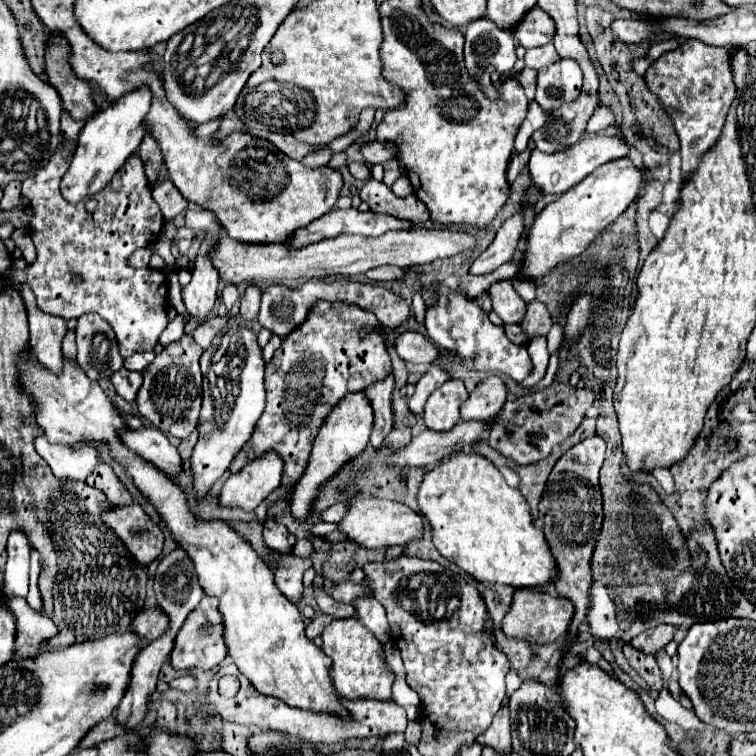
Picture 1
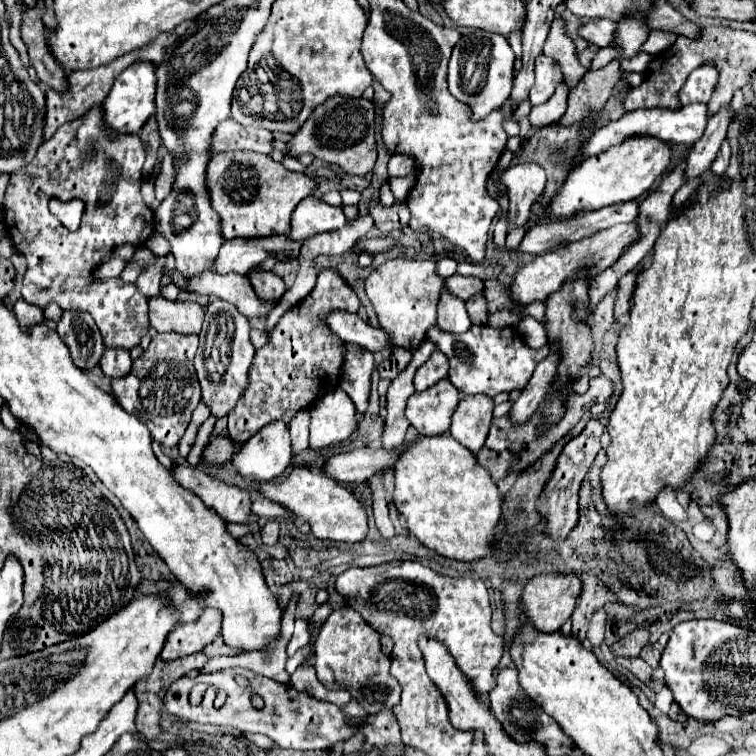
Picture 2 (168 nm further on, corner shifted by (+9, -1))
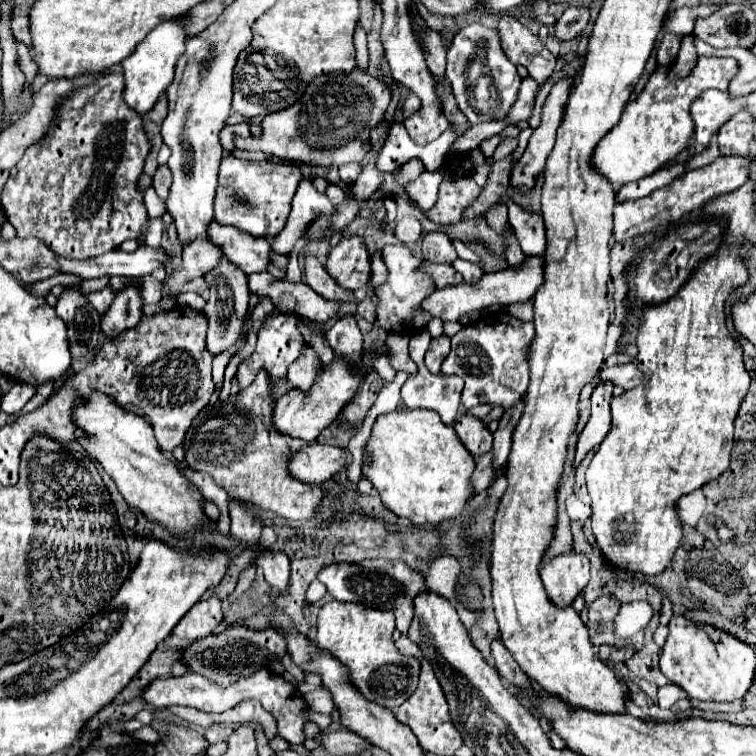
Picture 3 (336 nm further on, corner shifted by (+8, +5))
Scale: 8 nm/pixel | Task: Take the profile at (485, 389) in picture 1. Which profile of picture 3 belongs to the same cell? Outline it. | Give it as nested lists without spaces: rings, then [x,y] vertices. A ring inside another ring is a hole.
[[[461,417],[455,423],[455,431],[461,439],[461,443],[467,447],[467,451],[473,457],[479,457],[487,451],[491,451],[491,443],[493,443],[493,435],[487,431],[487,427],[477,419],[477,417]]]

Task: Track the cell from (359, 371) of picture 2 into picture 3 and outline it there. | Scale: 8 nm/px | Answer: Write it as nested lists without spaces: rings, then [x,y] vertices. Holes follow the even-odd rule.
[[[345,315],[339,319],[333,329],[327,333],[327,341],[333,347],[335,353],[345,357],[347,361],[357,363],[361,359],[361,349],[363,349],[363,335],[355,323],[353,315]]]

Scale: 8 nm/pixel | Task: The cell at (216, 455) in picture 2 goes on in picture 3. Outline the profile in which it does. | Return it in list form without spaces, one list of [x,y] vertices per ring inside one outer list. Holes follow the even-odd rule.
[[[257,373],[255,381],[247,389],[239,391],[237,395],[231,395],[225,401],[225,407],[221,401],[215,401],[213,405],[207,405],[193,419],[193,425],[189,427],[185,441],[183,441],[185,461],[191,469],[211,475],[215,479],[215,483],[227,491],[229,499],[243,501],[255,509],[273,511],[285,519],[301,521],[301,519],[307,519],[313,515],[313,509],[325,497],[325,491],[317,485],[301,483],[289,475],[287,465],[285,465],[287,463],[285,457],[289,455],[289,449],[285,443],[285,435],[277,433],[277,429],[273,429],[273,405],[275,405],[275,401],[273,401],[273,397],[269,397],[269,373]]]

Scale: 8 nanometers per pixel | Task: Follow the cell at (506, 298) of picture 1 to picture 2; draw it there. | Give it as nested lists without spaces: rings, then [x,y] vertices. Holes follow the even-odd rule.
[[[456,273],[444,281],[444,287],[464,301],[472,299],[472,295],[484,295],[484,281],[478,277],[462,277]]]

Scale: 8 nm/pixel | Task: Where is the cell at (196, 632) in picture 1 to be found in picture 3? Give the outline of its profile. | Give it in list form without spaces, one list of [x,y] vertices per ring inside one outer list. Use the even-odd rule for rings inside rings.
[[[211,597],[207,601],[199,601],[189,609],[189,613],[175,625],[173,635],[181,639],[201,639],[205,635],[211,635],[219,629],[223,621],[223,609],[221,601],[217,597]]]

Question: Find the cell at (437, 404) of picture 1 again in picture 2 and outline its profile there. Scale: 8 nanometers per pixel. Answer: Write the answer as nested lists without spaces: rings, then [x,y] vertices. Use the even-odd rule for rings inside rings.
[[[448,379],[426,391],[416,391],[406,405],[406,419],[418,435],[442,435],[450,429],[450,417],[460,401],[460,391]]]

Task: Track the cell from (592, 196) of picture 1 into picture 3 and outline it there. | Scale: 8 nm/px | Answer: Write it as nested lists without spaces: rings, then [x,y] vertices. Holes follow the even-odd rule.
[[[699,57],[697,65],[693,67],[693,71],[683,77],[681,81],[669,81],[669,65],[657,65],[655,71],[651,73],[647,85],[643,87],[643,91],[629,101],[629,105],[623,111],[621,121],[599,141],[595,153],[593,153],[593,165],[597,167],[597,171],[607,177],[609,183],[613,185],[623,185],[623,183],[631,183],[637,181],[641,177],[651,175],[653,171],[657,171],[659,167],[665,167],[671,159],[675,159],[689,143],[689,139],[693,137],[693,119],[691,119],[691,103],[705,91],[705,89],[729,89],[731,79],[737,75],[739,71],[739,61],[737,59],[721,59],[721,57]]]

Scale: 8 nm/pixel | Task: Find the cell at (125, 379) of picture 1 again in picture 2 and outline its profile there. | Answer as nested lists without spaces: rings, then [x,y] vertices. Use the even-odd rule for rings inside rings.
[[[106,349],[100,361],[102,373],[110,379],[120,379],[120,375],[128,375],[132,367],[130,353],[126,349]]]

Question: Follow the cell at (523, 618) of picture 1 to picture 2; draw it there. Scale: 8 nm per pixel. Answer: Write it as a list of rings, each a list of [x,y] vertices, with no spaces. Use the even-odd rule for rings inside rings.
[[[536,575],[526,583],[522,591],[522,613],[526,615],[528,623],[540,633],[554,633],[570,619],[580,591],[582,583],[576,575]]]

